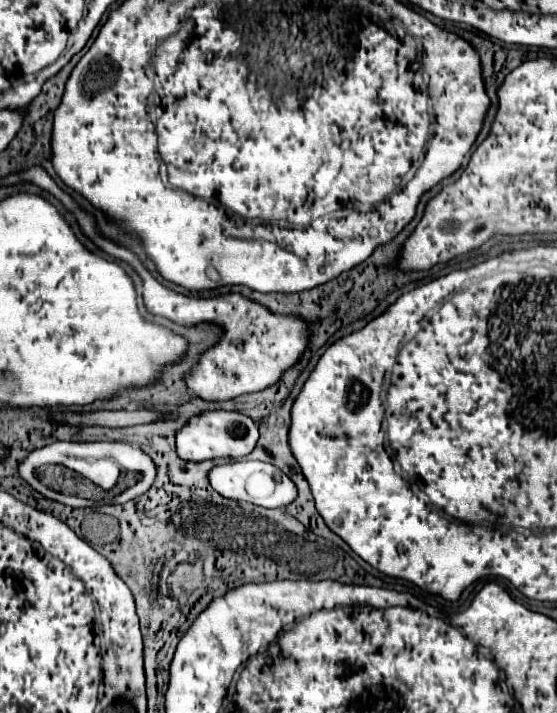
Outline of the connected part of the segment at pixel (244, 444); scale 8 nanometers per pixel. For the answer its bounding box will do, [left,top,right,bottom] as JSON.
[177,410,259,462]

